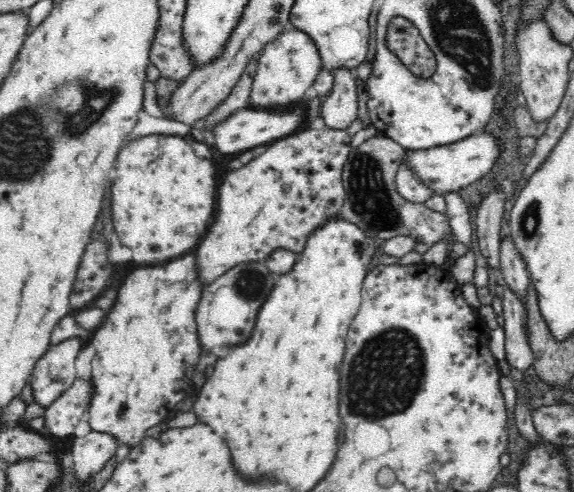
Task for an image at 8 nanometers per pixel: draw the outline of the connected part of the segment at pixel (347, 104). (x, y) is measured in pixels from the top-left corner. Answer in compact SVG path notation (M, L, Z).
M345 67L334 69L332 75L334 86L332 92L323 97L322 119L325 127L344 131L356 121L359 112L356 76Z

